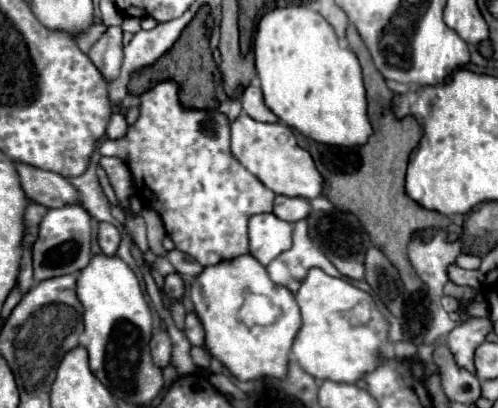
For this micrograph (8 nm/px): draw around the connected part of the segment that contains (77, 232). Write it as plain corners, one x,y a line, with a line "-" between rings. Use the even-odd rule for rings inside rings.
66,204
62,208
52,208
40,222
38,240
34,242
32,250
34,258
34,278
38,282
62,274
72,274
82,270
90,258
90,214
82,204

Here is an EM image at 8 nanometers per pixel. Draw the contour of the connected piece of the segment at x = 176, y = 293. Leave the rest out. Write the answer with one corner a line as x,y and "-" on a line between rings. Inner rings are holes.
172,272
164,278
164,292
170,300
180,300
184,294
184,282
178,272

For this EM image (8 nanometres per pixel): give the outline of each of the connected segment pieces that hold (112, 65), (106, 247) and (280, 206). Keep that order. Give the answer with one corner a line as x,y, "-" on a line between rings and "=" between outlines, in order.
110,26
102,38
90,48
88,58
104,74
106,80
114,80
122,64
122,28
=
100,222
100,232
98,232
98,242
100,242
100,248
104,254
112,256
116,254
118,250
118,244
120,244
120,232
114,224
108,224
108,222
=
276,196
274,214
286,222
298,222
310,214
310,204
306,198
288,198

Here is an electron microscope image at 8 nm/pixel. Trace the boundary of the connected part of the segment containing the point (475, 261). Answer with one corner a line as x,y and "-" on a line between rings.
460,254
460,256
456,258
456,264
458,264
460,268
474,270
474,268
480,266
480,258
478,258
478,256
472,256
472,254

